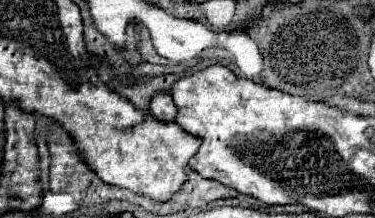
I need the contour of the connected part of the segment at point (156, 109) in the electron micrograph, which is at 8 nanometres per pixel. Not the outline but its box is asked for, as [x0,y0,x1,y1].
[150,91,178,123]

